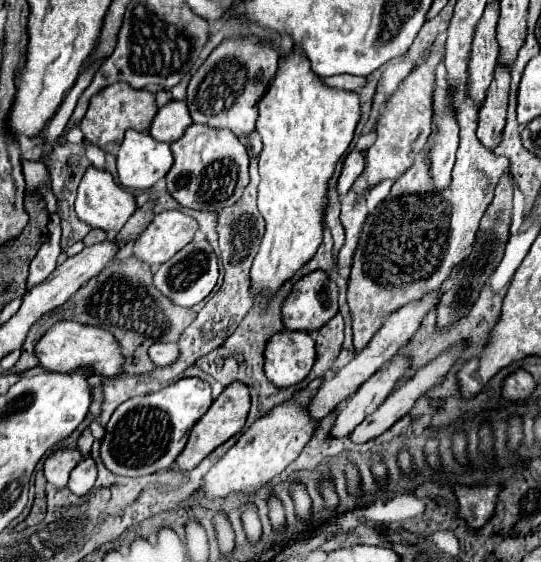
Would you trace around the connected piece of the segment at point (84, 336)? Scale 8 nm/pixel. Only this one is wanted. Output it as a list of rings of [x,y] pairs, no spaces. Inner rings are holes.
[[[58,322],[54,324],[42,340],[36,344],[36,356],[40,364],[50,372],[76,372],[78,368],[92,368],[92,374],[116,378],[122,372],[124,356],[116,338],[104,328],[86,326],[78,322]]]

